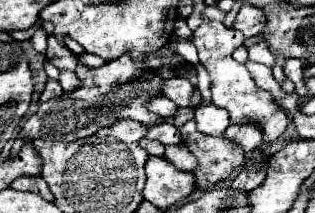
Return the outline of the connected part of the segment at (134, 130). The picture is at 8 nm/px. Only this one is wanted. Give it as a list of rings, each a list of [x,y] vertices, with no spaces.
[[[134,120],[116,122],[116,124],[112,124],[108,128],[102,128],[102,130],[106,130],[106,142],[138,142],[140,144],[140,140],[146,136],[146,126],[144,124],[138,124]]]

